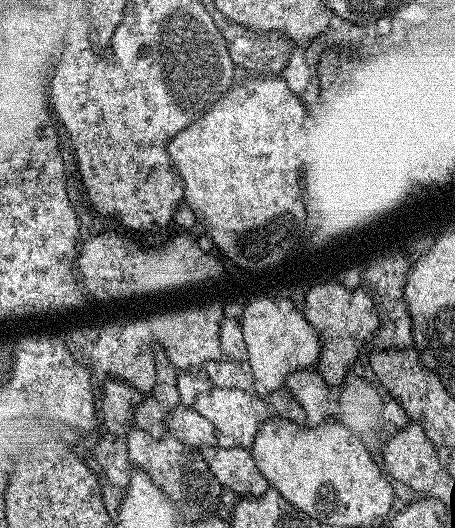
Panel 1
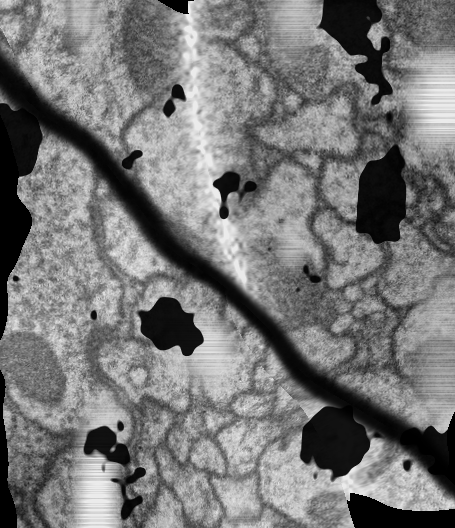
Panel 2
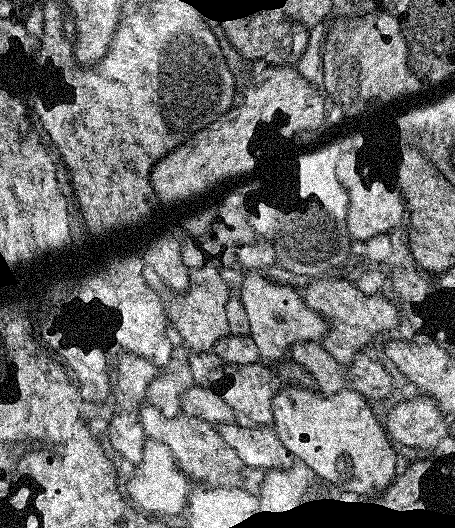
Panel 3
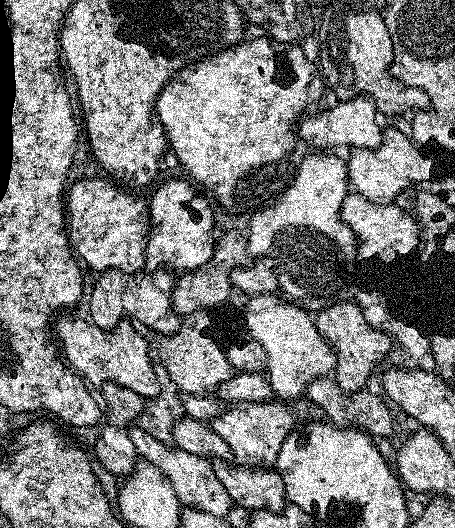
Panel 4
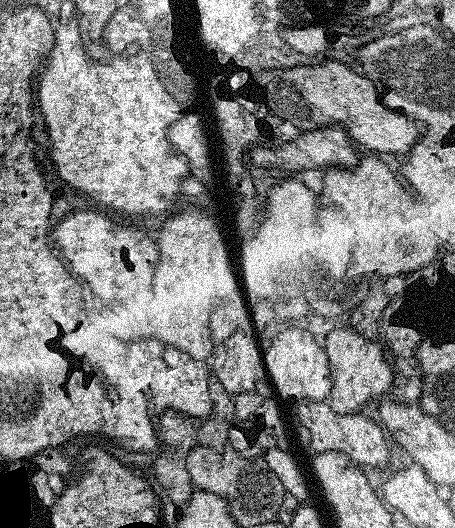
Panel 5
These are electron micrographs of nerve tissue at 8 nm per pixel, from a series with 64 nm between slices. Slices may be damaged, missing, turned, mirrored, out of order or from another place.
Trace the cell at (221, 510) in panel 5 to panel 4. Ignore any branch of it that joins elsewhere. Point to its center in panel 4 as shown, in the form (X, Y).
(149, 502)

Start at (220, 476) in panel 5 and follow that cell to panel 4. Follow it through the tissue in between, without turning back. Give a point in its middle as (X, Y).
(198, 488)

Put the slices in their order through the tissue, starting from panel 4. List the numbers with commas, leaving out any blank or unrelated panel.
4, 2, 3, 1, 5

